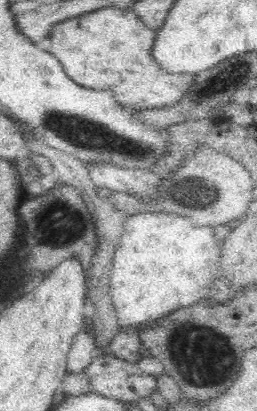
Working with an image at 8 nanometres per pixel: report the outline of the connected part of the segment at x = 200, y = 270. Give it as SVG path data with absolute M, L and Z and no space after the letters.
M147 211L131 215L113 253L110 296L121 331L138 333L172 311L210 298L222 246L211 227L195 227L181 215Z

